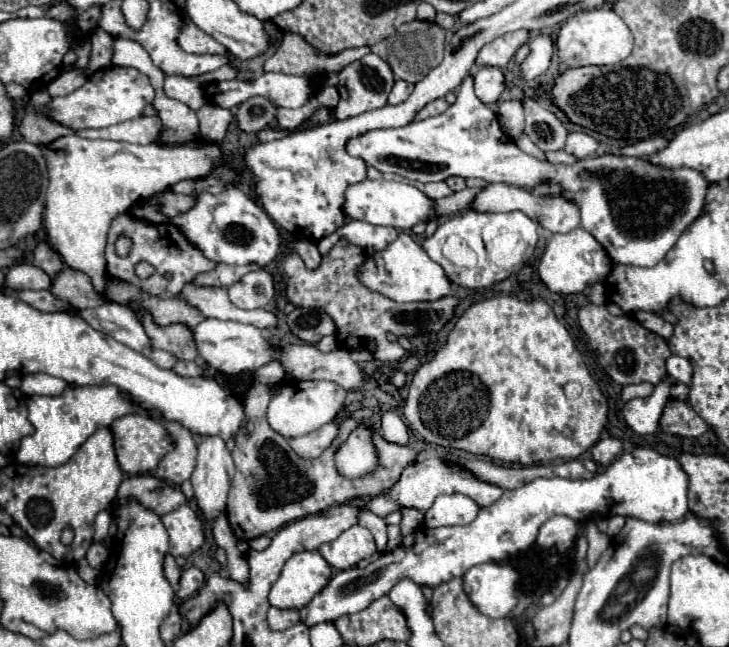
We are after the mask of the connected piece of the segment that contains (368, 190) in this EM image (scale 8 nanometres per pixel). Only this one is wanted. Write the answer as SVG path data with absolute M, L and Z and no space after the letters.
M365 179L359 185L351 185L351 189L347 189L347 197L343 205L349 219L367 221L373 225L389 225L395 229L411 229L413 225L425 221L431 207L433 201L429 197L423 197L423 193L419 193L417 187L409 183L385 181L385 179L377 179L377 181Z

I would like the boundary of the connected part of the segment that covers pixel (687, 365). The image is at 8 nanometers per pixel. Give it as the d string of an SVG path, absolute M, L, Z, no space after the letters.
M671 355L667 359L667 373L673 381L691 385L691 361L679 357L679 355Z

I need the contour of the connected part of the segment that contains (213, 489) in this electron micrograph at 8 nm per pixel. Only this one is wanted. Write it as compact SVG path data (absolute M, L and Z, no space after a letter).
M203 437L199 443L197 467L191 475L199 509L213 521L227 503L227 491L235 473L233 457L221 437Z

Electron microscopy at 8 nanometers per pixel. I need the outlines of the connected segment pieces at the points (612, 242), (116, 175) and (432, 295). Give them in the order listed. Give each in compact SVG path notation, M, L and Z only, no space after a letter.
M467 75L457 91L457 101L449 105L445 113L429 117L425 121L411 121L409 125L399 129L377 129L377 131L365 133L363 137L351 139L347 143L347 151L355 157L363 157L367 165L383 173L397 173L401 177L407 177L411 181L421 181L421 183L445 181L451 175L459 175L465 179L477 177L477 179L485 179L487 183L507 183L523 189L533 189L539 183L555 183L561 187L563 197L573 201L579 207L581 227L589 231L607 249L607 255L615 263L651 267L651 265L657 265L667 255L667 251L677 243L681 233L693 223L693 219L701 215L709 181L703 177L703 173L689 167L665 169L661 165L649 163L643 157L625 157L614 153L615 150L627 144L625 140L611 139L611 152L577 159L573 165L539 161L523 153L507 137L507 133L501 129L497 121L495 111L477 99L473 91L473 75Z
M69 135L69 137L61 137L49 145L41 145L43 149L43 155L47 157L47 165L49 165L49 189L46 191L45 197L45 210L43 217L43 225L46 229L47 235L49 235L49 241L51 245L61 253L63 261L71 267L71 269L79 269L83 273L87 273L91 277L91 283L95 285L95 289L99 289L99 293L105 291L105 285L107 285L107 271L105 271L105 243L107 243L107 233L109 233L109 225L111 221L119 215L119 213L125 213L129 211L135 203L139 203L141 199L147 199L155 193L161 193L169 187L173 187L175 183L183 181L183 179L201 179L201 177L207 177L211 175L221 163L225 163L225 157L223 157L223 151L217 143L205 143L205 145L199 145L199 147L189 147L189 145L183 145L179 149L159 149L159 145L155 143L149 143L149 145L133 145L133 143L117 143L117 141L91 141L91 139L81 139L77 135Z
M399 233L399 237L389 243L385 249L367 255L365 261L357 267L357 279L371 291L381 293L383 297L405 303L405 301L435 301L451 293L451 283L447 281L441 265L435 265L423 247L411 233Z

